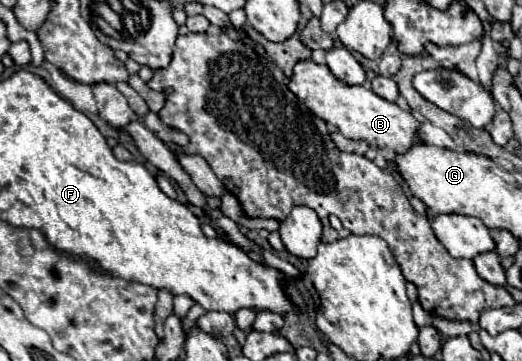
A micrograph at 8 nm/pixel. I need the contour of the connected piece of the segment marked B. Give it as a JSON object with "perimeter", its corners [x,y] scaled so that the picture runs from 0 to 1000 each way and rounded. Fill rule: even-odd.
{"perimeter":[[[598,166],[571,172],[563,183],[563,211],[556,216],[552,244],[617,332],[644,349],[663,382],[697,388],[720,410],[747,410],[759,427],[778,427],[797,399],[808,399],[801,382],[805,338],[785,305],[762,299],[755,283],[739,283],[709,244],[667,238],[651,227],[628,183],[613,183]]]}

